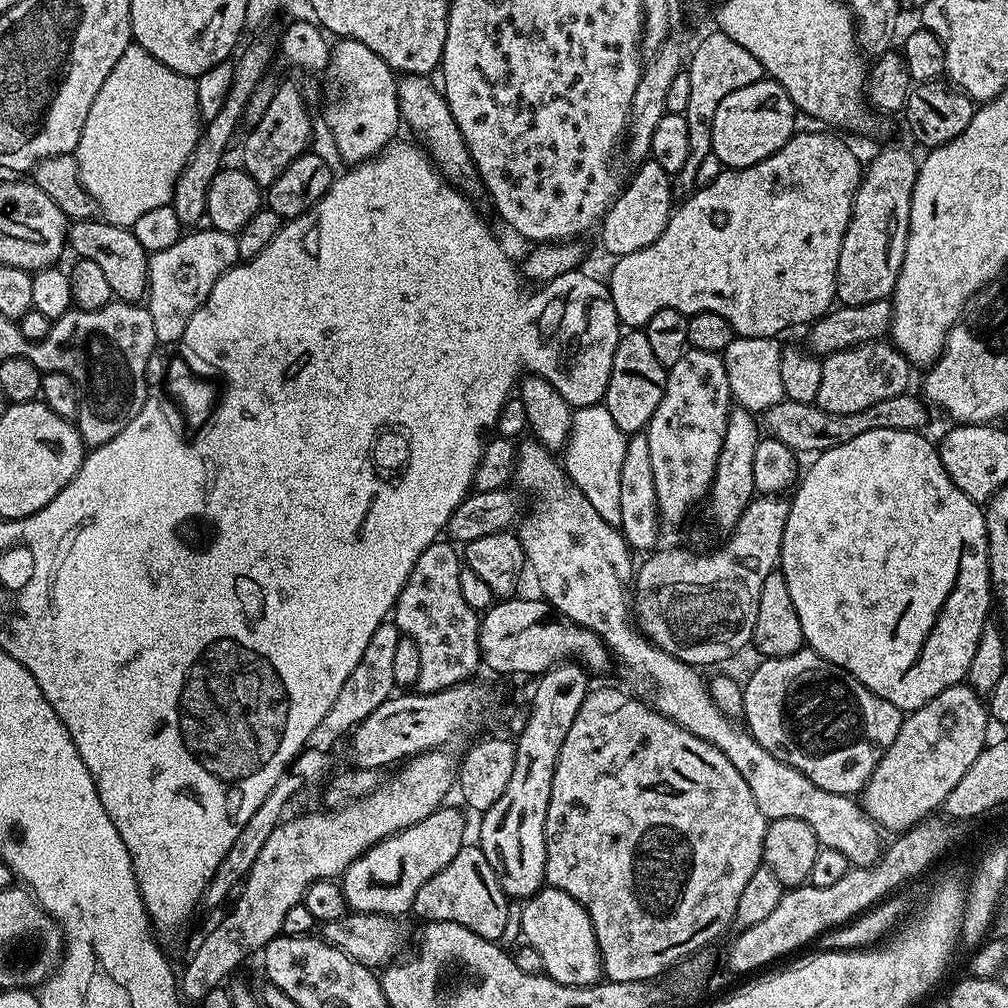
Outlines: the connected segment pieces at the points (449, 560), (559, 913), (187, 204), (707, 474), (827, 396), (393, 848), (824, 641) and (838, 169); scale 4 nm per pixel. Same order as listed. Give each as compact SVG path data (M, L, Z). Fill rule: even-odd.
M448 542L426 546L396 599L394 623L405 637L418 644L421 669L415 687L421 693L441 692L455 684L463 684L475 668L481 667L478 650L480 616L466 606L466 598L462 598L462 556L451 547L456 549Z
M543 887L523 901L521 937L542 957L543 975L566 986L601 983L600 951L590 914L570 894Z
M260 40L257 44L252 44L244 53L239 53L240 61L235 61L232 67L232 81L230 82L230 91L226 94L226 102L222 105L222 110L218 113L218 118L207 121L203 125L200 141L194 146L182 174L178 174L178 182L174 186L172 195L172 209L181 225L196 226L205 219L208 207L206 206L206 194L210 190L210 182L220 172L225 163L224 151L228 148L228 143L232 140L232 135L236 132L236 127L240 128L243 121L243 112L246 110L246 104L253 94L255 87L262 82L264 75L269 73L268 63L274 58L274 52L268 49L268 44Z
M689 347L684 356L668 369L662 402L658 402L658 410L654 410L654 418L650 418L646 429L656 506L659 519L665 525L682 523L688 511L696 503L699 505L712 489L714 470L718 466L718 454L722 450L726 422L733 404L721 353Z
M883 339L869 344L831 352L822 360L822 383L818 385L815 405L832 415L853 414L875 403L909 391L908 379L914 372L896 345ZM885 343L885 344L884 344Z
M441 806L434 814L422 818L422 822L380 840L373 848L367 848L346 869L342 877L342 887L348 907L353 913L368 912L371 915L400 918L404 911L407 913L411 909L414 894L422 890L422 882L434 878L434 874L438 874L438 870L442 870L450 862L450 858L454 858L454 854L465 847L464 816L458 809L448 807Z
M910 429L866 430L864 434L859 434L848 442L821 451L813 459L817 460L805 472L803 469L791 493L778 561L778 571L786 578L794 610L798 610L798 622L802 622L805 645L834 666L858 678L862 686L878 694L878 698L886 698L886 702L898 706L905 714L921 708L926 702L930 702L930 698L942 694L942 690L961 683L967 677L970 658L974 658L974 650L978 650L978 638L990 620L988 607L993 607L994 604L988 565L985 509L977 501L962 494L962 490L954 486L954 482L950 482L950 474L946 474L946 466L942 466L939 447L933 441L931 444L924 434L923 431Z
M828 130L820 131L824 132L797 131L788 139L786 146L782 146L782 150L770 154L770 158L762 158L762 162L758 162L754 166L720 170L720 173L705 188L697 187L691 193L693 196L681 208L679 205L673 211L666 230L662 230L660 237L654 242L650 242L650 246L646 246L642 250L634 250L634 254L619 257L613 263L616 265L612 268L612 277L607 277L606 283L614 302L616 319L620 321L621 325L628 330L643 329L644 325L650 322L650 318L654 318L654 314L658 314L658 310L669 308L670 310L678 310L687 317L692 316L695 312L722 314L722 318L726 318L726 322L730 322L736 336L749 336L750 338L770 336L776 338L781 335L779 332L784 332L787 328L794 327L795 324L808 326L819 320L820 317L827 316L836 300L838 254L842 250L842 238L846 234L846 226L852 217L854 198L862 175L862 160L860 164L859 158L848 149L846 141L831 136L831 134L836 134Z

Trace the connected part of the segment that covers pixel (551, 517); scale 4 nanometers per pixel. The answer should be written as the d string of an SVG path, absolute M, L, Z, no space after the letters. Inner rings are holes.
M535 438L525 439L516 450L516 471L514 473L514 484L521 493L529 492L536 501L532 504L532 513L525 515L518 524L518 535L520 545L524 551L526 564L532 567L538 574L538 583L541 587L543 599L547 600L552 607L566 618L578 622L586 630L598 634L604 639L604 644L613 657L620 659L628 680L633 684L631 687L646 701L649 708L660 712L666 718L670 718L678 726L690 730L698 738L710 742L734 765L734 770L746 778L746 786L750 786L750 794L754 794L754 802L758 802L758 810L770 822L782 818L798 818L814 830L816 840L825 848L833 848L841 852L849 865L857 868L869 868L879 860L884 851L885 841L880 841L881 829L875 820L866 815L863 807L851 796L839 796L830 790L822 790L822 786L814 786L806 774L794 770L786 762L774 758L770 750L762 750L762 746L747 727L741 726L735 719L727 717L718 706L715 705L705 677L700 677L695 667L670 654L666 654L658 645L652 643L643 632L639 631L635 623L628 621L630 616L630 585L634 580L634 563L632 564L633 553L624 535L617 525L606 522L594 506L574 486L574 482L564 471L563 463L556 460L549 449L543 448Z

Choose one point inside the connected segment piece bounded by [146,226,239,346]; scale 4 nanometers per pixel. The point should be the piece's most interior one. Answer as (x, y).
(180, 278)

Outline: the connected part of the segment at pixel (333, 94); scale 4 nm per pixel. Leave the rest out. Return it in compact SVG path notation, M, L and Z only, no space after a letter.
M343 38L337 39L331 45L331 52L329 54L329 62L326 67L326 75L328 74L328 85L324 88L324 124L328 127L328 132L332 135L332 140L336 143L336 152L345 160L345 165L355 166L362 163L364 160L371 160L378 153L384 151L393 140L397 139L399 128L402 128L402 121L400 119L400 107L398 106L398 92L396 90L396 82L398 79L397 73L387 64L382 58L378 58L378 54L374 54L374 50L370 50L370 46L362 46L362 42L357 40L345 40Z

